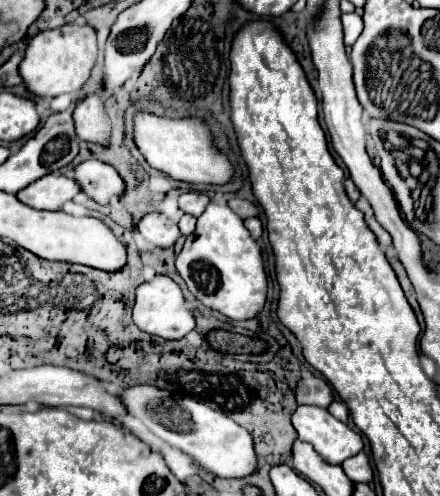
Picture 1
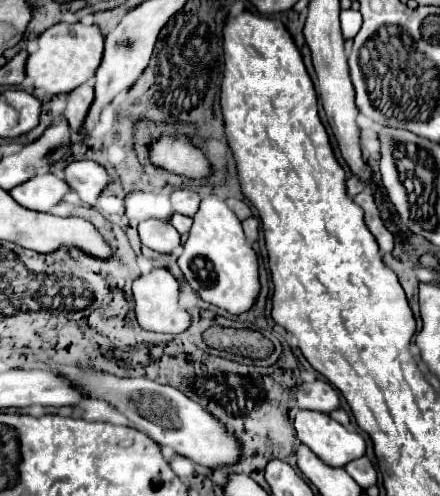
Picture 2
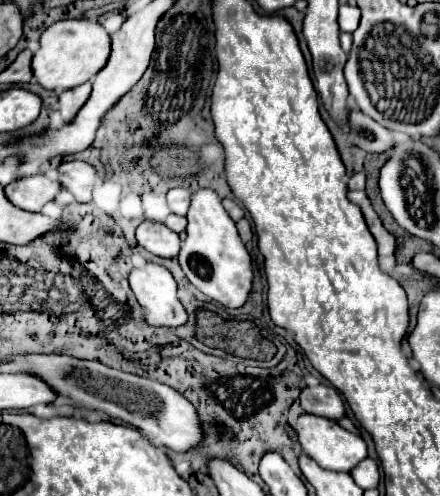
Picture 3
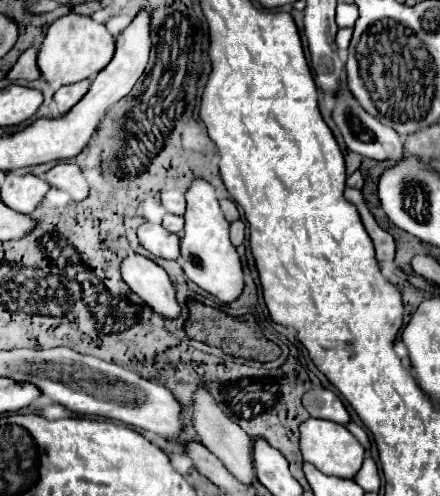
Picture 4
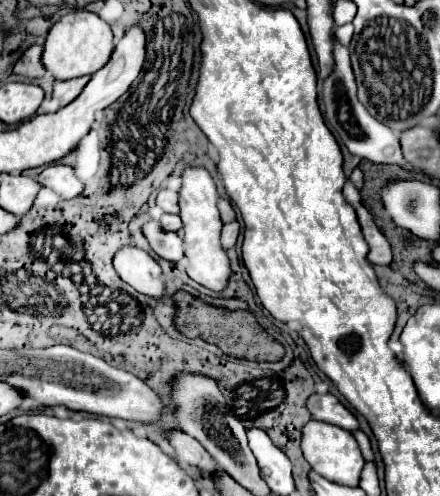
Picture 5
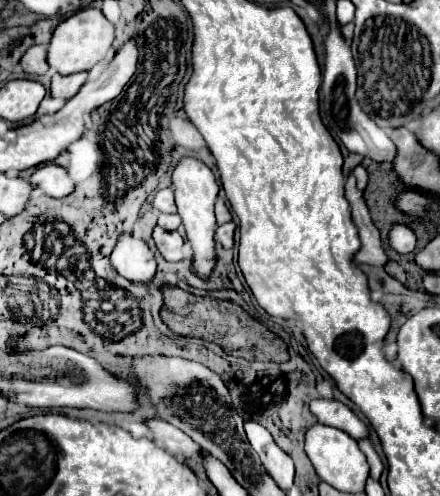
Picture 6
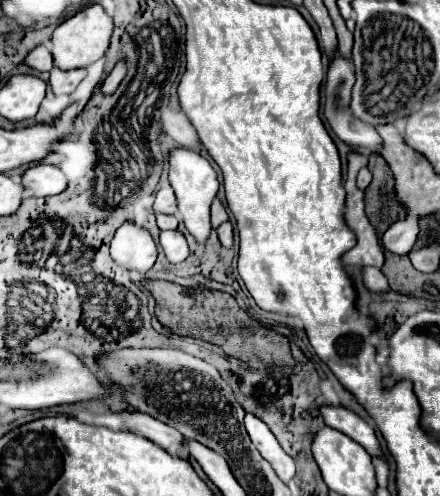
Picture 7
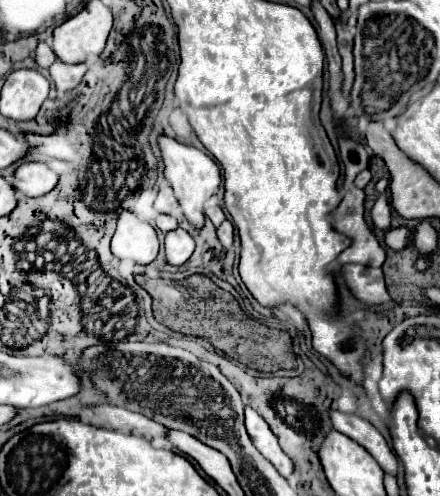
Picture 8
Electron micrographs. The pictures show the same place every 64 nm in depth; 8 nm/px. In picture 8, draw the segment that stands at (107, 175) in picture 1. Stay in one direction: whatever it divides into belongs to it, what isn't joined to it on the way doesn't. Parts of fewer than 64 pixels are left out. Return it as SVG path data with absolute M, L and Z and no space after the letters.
M22 162L14 172L14 188L18 196L42 196L58 182L58 174L40 162Z

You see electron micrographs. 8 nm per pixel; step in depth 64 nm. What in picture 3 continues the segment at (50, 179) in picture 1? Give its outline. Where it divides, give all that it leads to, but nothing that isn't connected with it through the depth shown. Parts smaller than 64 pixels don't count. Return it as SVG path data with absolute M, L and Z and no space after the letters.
M26 176L14 180L14 184L4 186L4 194L16 208L28 212L40 212L40 208L50 202L60 192L60 184L46 176Z

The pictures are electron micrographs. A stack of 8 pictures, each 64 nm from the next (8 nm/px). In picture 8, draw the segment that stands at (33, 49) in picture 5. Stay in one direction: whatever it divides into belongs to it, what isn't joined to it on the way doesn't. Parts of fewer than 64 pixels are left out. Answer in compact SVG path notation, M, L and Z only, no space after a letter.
M40 42L40 44L38 44L34 58L36 58L38 66L42 66L42 68L48 68L48 66L50 66L50 64L56 60L56 56L54 56L52 48L50 48L46 42Z

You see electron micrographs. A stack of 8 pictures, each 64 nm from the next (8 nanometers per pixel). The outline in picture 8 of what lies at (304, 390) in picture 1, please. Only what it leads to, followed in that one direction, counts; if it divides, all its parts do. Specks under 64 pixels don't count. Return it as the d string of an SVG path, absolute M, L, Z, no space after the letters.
M330 412L330 414L332 414L334 428L338 432L346 434L354 442L358 442L362 448L366 448L370 452L370 456L382 466L382 470L386 474L390 474L390 476L398 474L396 454L388 446L388 442L384 440L384 436L370 422L366 422L366 420L358 418L358 416L342 414L342 412Z

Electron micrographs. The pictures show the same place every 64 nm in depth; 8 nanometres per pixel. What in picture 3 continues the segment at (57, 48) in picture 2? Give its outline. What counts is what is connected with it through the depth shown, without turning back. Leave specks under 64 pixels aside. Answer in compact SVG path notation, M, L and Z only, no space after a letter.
M84 18L60 20L44 30L40 38L40 50L32 58L32 70L38 84L48 90L68 90L92 80L100 68L108 62L110 52L110 36L98 22L90 22Z

